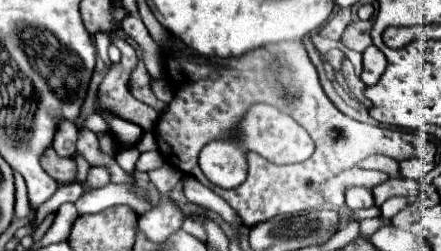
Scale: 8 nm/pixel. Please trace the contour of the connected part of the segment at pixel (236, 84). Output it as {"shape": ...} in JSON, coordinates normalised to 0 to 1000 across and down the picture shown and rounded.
{"shape":[[[667,159],[667,167],[635,167],[635,175],[612,175],[603,191],[590,191],[590,199],[576,199],[576,207],[562,207],[553,215],[549,231],[512,231],[512,239],[499,239],[499,231],[481,231],[490,247],[499,247],[512,279],[485,279],[476,263],[463,263],[463,271],[449,271],[449,255],[435,255],[426,247],[417,223],[385,223],[376,239],[376,255],[404,255],[404,271],[413,279],[417,319],[413,335],[404,335],[399,351],[399,375],[390,390],[390,406],[381,414],[381,430],[363,454],[363,486],[354,494],[349,510],[349,534],[354,534],[354,566],[358,566],[358,606],[372,622],[372,637],[404,669],[408,685],[422,685],[422,693],[435,693],[449,725],[463,717],[463,693],[449,661],[449,614],[454,598],[476,566],[476,558],[494,558],[494,550],[522,550],[540,494],[549,486],[553,470],[553,446],[571,422],[571,414],[612,414],[612,422],[626,422],[630,438],[639,438],[644,454],[662,462],[694,526],[707,534],[712,550],[712,574],[717,574],[717,598],[707,614],[707,629],[680,645],[680,653],[658,653],[658,661],[626,661],[608,637],[599,637],[590,614],[580,606],[562,606],[562,709],[540,741],[540,749],[526,749],[526,757],[508,757],[499,741],[481,741],[481,765],[490,765],[494,781],[503,781],[549,869],[549,884],[558,900],[576,900],[585,884],[603,884],[630,853],[676,853],[685,837],[707,837],[707,829],[721,829],[730,813],[730,773],[726,773],[726,741],[748,717],[753,701],[807,661],[816,637],[844,622],[844,614],[871,614],[871,622],[884,622],[893,637],[921,637],[921,629],[934,629],[943,622],[943,542],[930,534],[930,526],[912,526],[912,518],[875,518],[875,510],[862,510],[862,502],[844,502],[844,494],[821,494],[821,486],[807,486],[789,462],[780,462],[748,398],[744,382],[735,375],[726,327],[721,327],[721,295],[717,295],[717,271],[707,263],[707,247],[698,239],[698,215],[689,199],[689,175],[680,159]]]}

